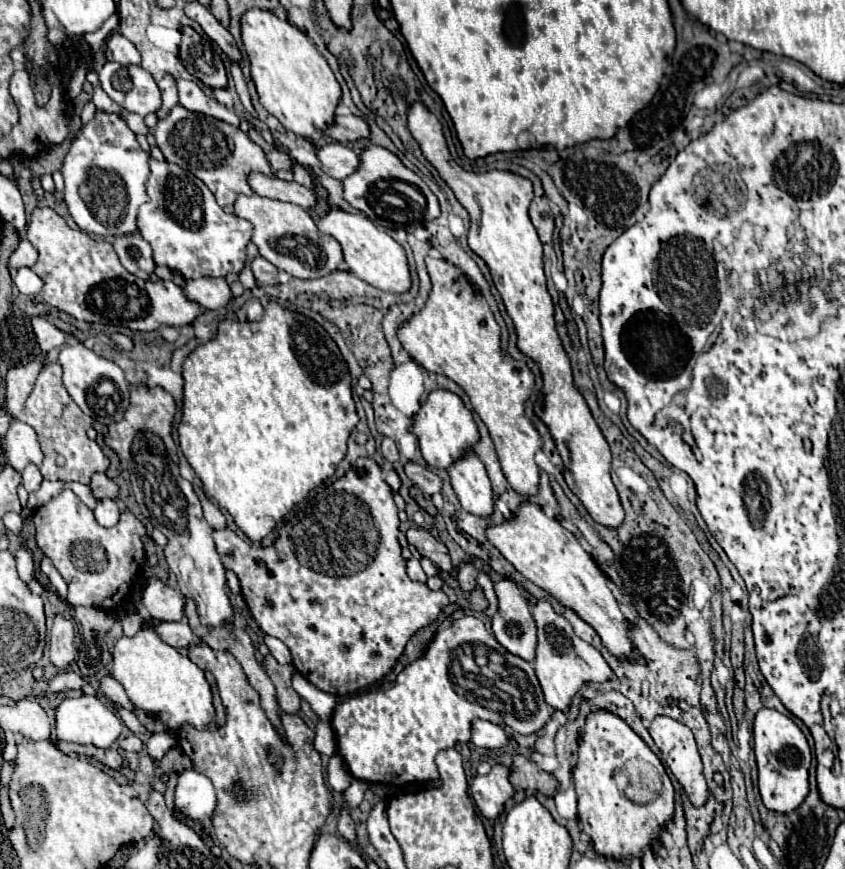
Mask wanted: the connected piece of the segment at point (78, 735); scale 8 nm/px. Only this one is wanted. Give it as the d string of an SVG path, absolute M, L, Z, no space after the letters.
M78 696L64 698L56 710L56 736L66 742L76 744L94 744L98 748L110 748L112 742L122 734L124 724L116 712L102 702L98 696Z

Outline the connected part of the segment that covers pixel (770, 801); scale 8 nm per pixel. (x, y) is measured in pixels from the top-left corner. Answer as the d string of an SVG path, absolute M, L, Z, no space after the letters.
M762 708L754 720L754 752L758 762L758 788L764 806L774 812L796 810L810 790L808 768L812 756L804 732L778 710Z

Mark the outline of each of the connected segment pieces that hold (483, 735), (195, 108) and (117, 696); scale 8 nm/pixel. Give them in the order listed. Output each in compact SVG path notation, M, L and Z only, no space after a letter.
M474 720L472 724L472 742L482 748L502 748L508 742L508 736L502 726L488 720Z
M178 80L178 94L180 94L180 104L192 112L198 112L198 114L206 114L206 116L212 116L212 118L218 118L222 122L228 122L228 124L234 124L238 126L240 120L234 112L230 112L226 106L222 106L218 100L210 98L204 94L204 90L192 82L192 80Z
M112 676L102 678L102 688L104 688L104 694L106 694L114 704L120 704L122 708L126 708L126 710L130 710L130 712L136 710L134 704L128 700L128 696L126 696L122 684L118 684Z

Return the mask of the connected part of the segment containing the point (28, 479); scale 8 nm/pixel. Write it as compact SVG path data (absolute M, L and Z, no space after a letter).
M34 464L26 466L24 472L22 472L22 486L24 486L28 492L34 492L34 490L40 488L40 484L42 484L42 474L40 474L40 470L38 470Z

